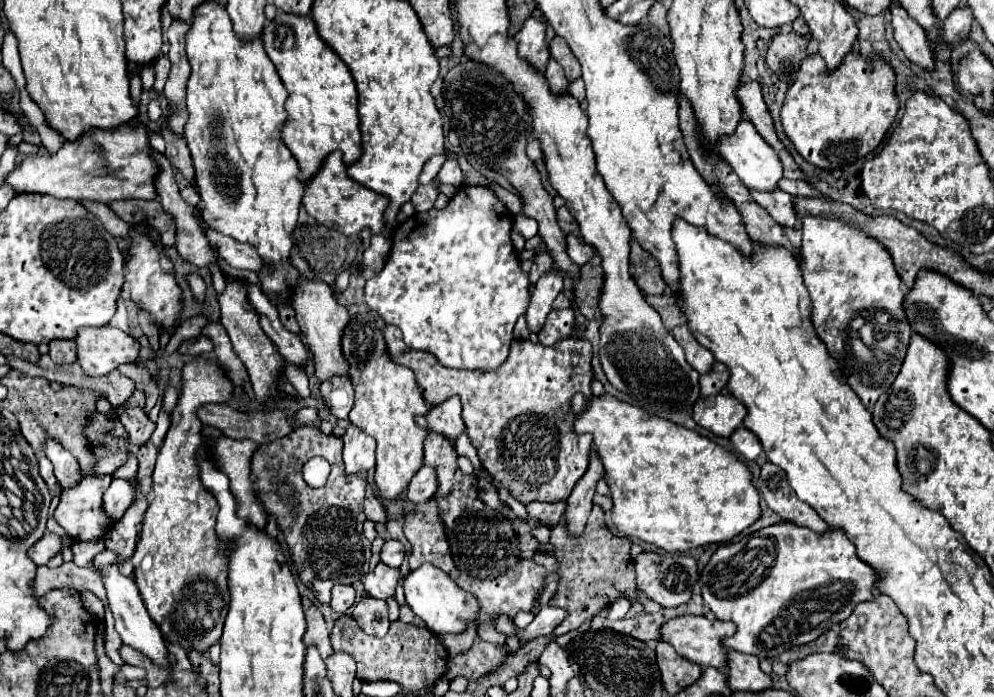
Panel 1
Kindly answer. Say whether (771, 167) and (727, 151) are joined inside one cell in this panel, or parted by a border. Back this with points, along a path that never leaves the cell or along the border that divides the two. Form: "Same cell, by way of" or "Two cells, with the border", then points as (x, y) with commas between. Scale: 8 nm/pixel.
Same cell, by way of (760, 162), (745, 153)

